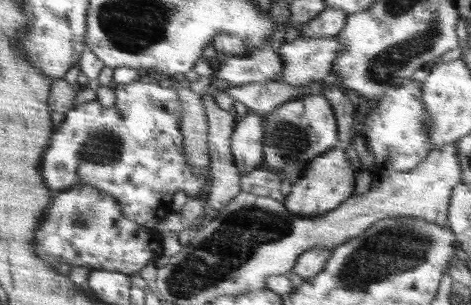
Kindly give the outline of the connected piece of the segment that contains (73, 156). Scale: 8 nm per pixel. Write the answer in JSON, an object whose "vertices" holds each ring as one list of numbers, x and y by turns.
{"vertices":[[140,79,129,84,116,86,116,101,111,107,104,107,97,98,74,106,64,115,64,120,56,127,50,138,50,147,45,152,42,163,42,176,49,189,55,192,75,186,87,186,100,193,110,195,118,203,121,215,144,225,147,221,158,221,168,213,174,193,182,191,190,198,199,197,204,187,208,187,207,177,193,173,185,158,183,134,180,132,182,105,177,90,162,87,156,83,144,83]]}

